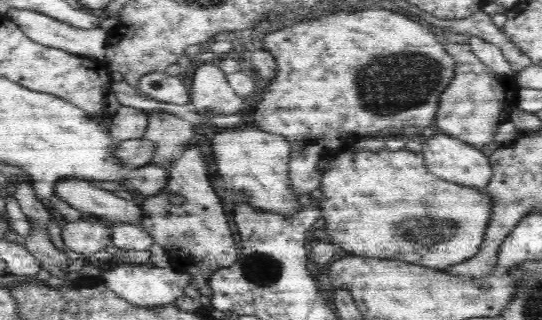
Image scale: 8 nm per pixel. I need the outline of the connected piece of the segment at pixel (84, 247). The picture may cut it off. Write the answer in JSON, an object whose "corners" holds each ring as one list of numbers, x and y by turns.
{"corners":[[101,221,61,222,61,237,69,250,86,256,105,256,105,248,112,245,111,229]]}

